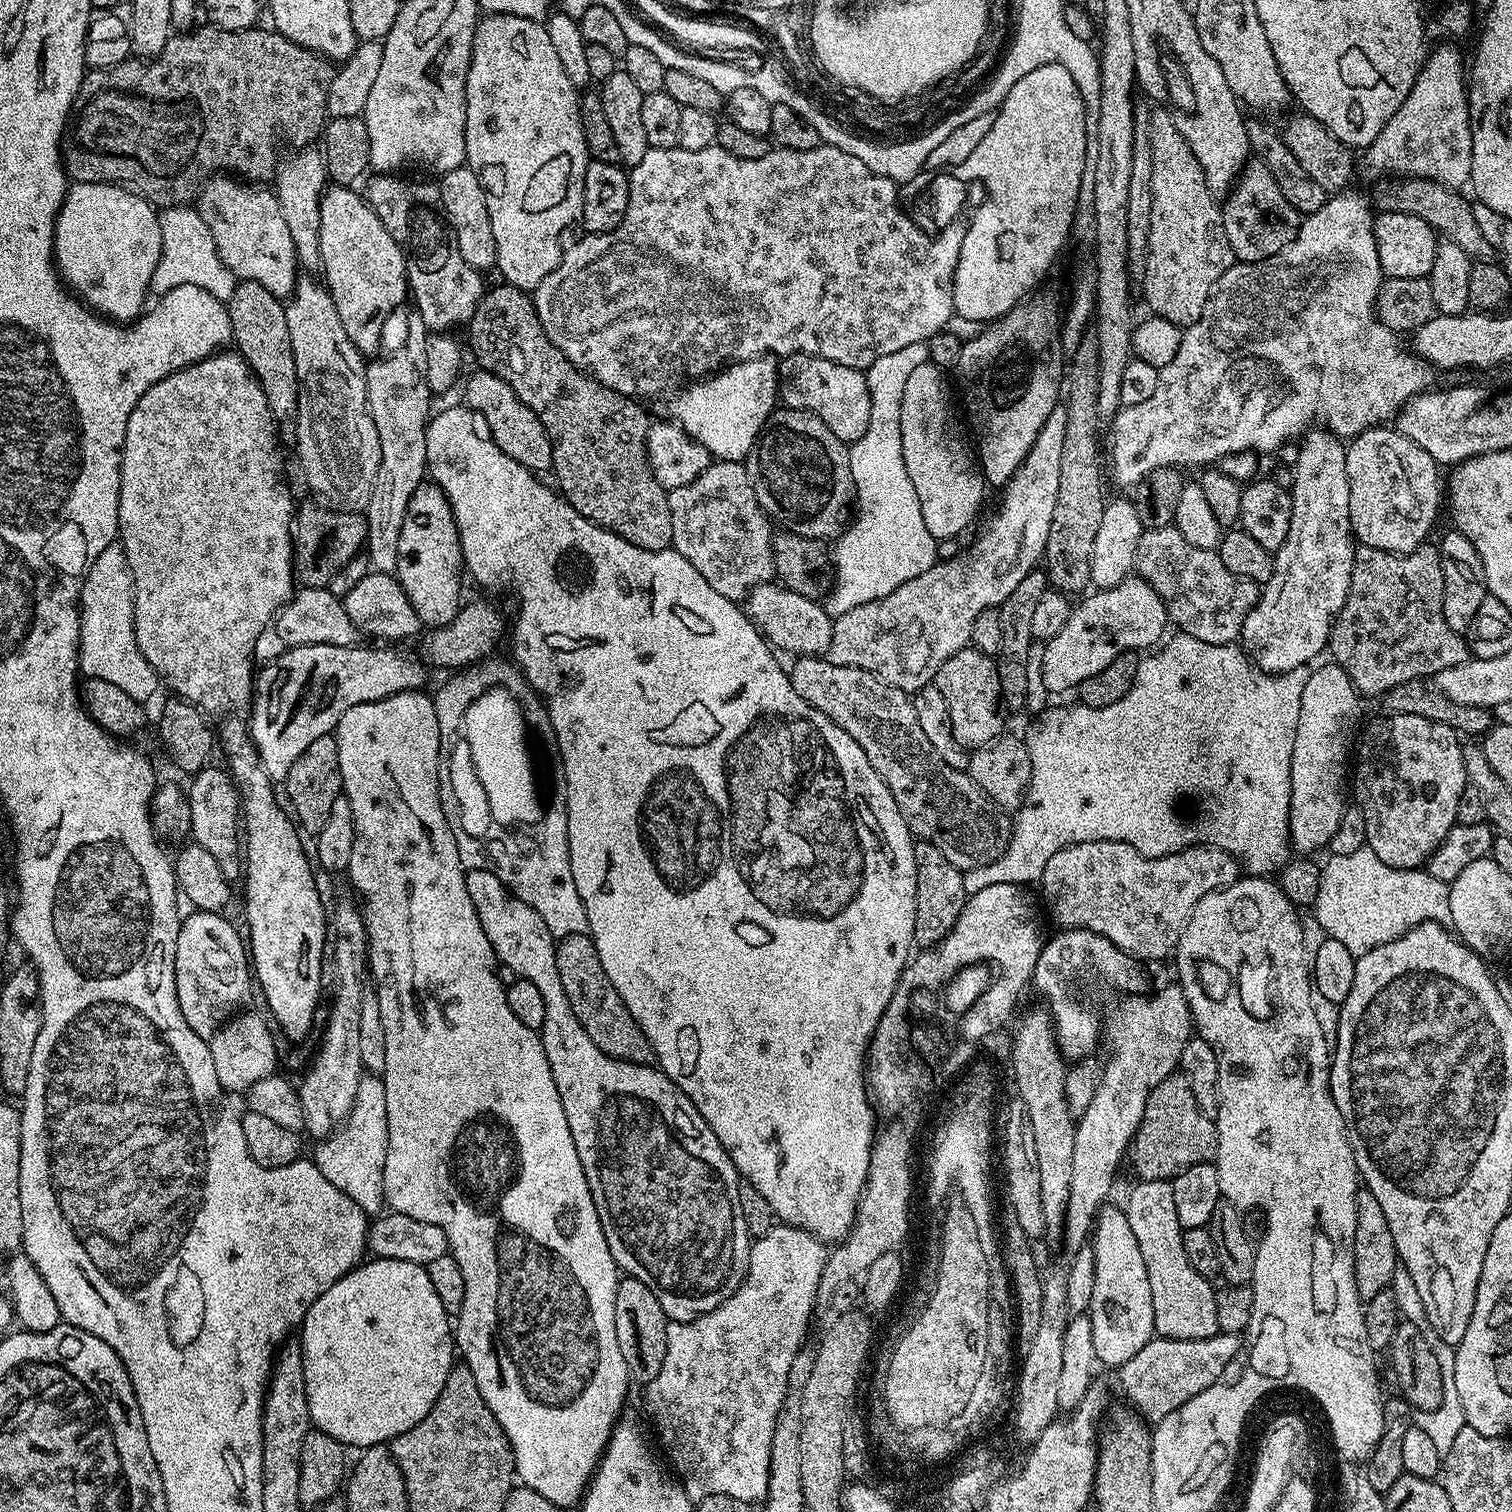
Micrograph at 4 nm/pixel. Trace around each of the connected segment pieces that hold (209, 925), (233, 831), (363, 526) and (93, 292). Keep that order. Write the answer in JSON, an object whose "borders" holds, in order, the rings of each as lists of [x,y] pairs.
{"borders":[[[[189,911],[181,919],[176,947],[176,993],[182,1018],[190,1022],[194,1034],[211,1038],[221,1026],[231,1020],[245,1007],[244,999],[254,992],[254,973],[250,967],[250,952],[245,937],[227,920],[227,915],[218,912]]],[[[206,766],[191,777],[192,785],[186,788],[190,806],[190,836],[218,862],[222,874],[235,878],[242,872],[242,852],[238,847],[238,833],[242,828],[242,801],[235,780],[223,767]]],[[[304,504],[301,508],[299,505],[295,509],[292,526],[292,571],[298,577],[299,583],[306,588],[326,588],[338,568],[346,566],[346,562],[361,555],[368,538],[368,521],[361,513],[338,512],[316,504]]],[[[76,182],[64,195],[54,230],[54,263],[63,283],[82,298],[89,309],[113,322],[135,320],[145,311],[144,299],[150,296],[152,274],[161,250],[162,230],[158,212],[150,200],[145,200],[131,187],[104,182]]]]}

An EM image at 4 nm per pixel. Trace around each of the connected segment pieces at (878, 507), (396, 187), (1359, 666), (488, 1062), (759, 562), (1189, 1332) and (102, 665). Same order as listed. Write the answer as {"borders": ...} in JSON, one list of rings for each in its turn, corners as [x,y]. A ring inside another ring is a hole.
{"borders":[[[[927,343],[905,346],[902,350],[894,350],[894,354],[886,354],[878,358],[866,370],[868,389],[870,390],[870,426],[866,426],[866,434],[851,445],[850,474],[854,474],[856,487],[856,503],[854,519],[835,541],[834,583],[826,597],[829,613],[839,614],[846,610],[854,610],[854,606],[862,606],[880,596],[888,596],[902,582],[910,582],[910,578],[918,578],[918,574],[926,574],[930,566],[938,563],[937,540],[926,530],[926,521],[922,518],[922,506],[918,506],[918,494],[914,490],[914,482],[910,482],[910,474],[906,474],[906,462],[902,458],[902,390],[906,390],[906,378],[923,364],[929,363]]],[[[372,174],[362,195],[378,214],[378,222],[386,226],[386,234],[398,242],[404,255],[411,299],[416,299],[415,315],[422,318],[424,327],[432,334],[444,334],[467,325],[486,291],[479,271],[471,268],[458,254],[458,246],[444,219],[440,207],[440,190],[435,183],[403,180],[400,174]]],[[[1425,542],[1413,552],[1399,553],[1377,548],[1356,548],[1352,581],[1344,605],[1332,622],[1327,651],[1339,664],[1361,697],[1383,697],[1394,686],[1421,678],[1435,678],[1448,667],[1461,666],[1470,658],[1468,641],[1446,624],[1442,612],[1442,558],[1435,543]]],[[[424,690],[399,692],[398,694],[387,696],[381,700],[366,702],[358,706],[350,706],[350,710],[346,710],[342,714],[340,721],[337,722],[334,733],[336,741],[338,742],[338,762],[340,763],[342,795],[350,802],[350,810],[354,818],[354,850],[350,854],[350,862],[348,863],[346,876],[347,879],[352,879],[352,884],[356,887],[357,892],[355,892],[355,895],[362,905],[364,929],[368,935],[368,963],[366,968],[370,973],[371,983],[372,980],[376,983],[374,985],[374,991],[378,998],[378,1014],[382,1014],[382,1030],[386,1030],[386,1066],[382,1073],[382,1079],[385,1086],[386,1120],[389,1123],[389,1140],[386,1146],[385,1156],[384,1200],[391,1211],[401,1212],[410,1218],[418,1218],[418,1222],[434,1222],[434,1226],[438,1226],[442,1230],[442,1234],[446,1234],[448,1251],[454,1258],[454,1262],[458,1262],[458,1270],[462,1270],[462,1278],[466,1281],[466,1298],[462,1302],[459,1313],[454,1320],[454,1344],[458,1349],[459,1355],[460,1352],[464,1355],[461,1356],[462,1363],[468,1367],[470,1374],[474,1374],[474,1382],[478,1382],[478,1390],[482,1394],[482,1398],[486,1398],[486,1406],[490,1406],[490,1410],[494,1414],[498,1426],[502,1426],[502,1430],[510,1442],[512,1453],[514,1454],[514,1462],[516,1463],[516,1476],[518,1477],[519,1483],[523,1487],[542,1494],[542,1498],[546,1498],[546,1502],[554,1502],[554,1506],[572,1510],[575,1504],[577,1507],[583,1501],[584,1494],[588,1490],[589,1484],[592,1483],[592,1476],[596,1473],[596,1467],[599,1466],[600,1460],[604,1457],[604,1452],[608,1448],[608,1440],[611,1438],[613,1430],[616,1429],[616,1422],[620,1419],[626,1408],[624,1399],[628,1396],[630,1377],[628,1375],[628,1367],[626,1366],[626,1358],[622,1358],[622,1349],[618,1347],[618,1334],[614,1330],[614,1294],[616,1293],[618,1283],[618,1269],[614,1258],[610,1254],[610,1246],[606,1242],[606,1234],[602,1230],[602,1222],[598,1218],[598,1210],[594,1206],[594,1198],[590,1194],[590,1186],[586,1182],[586,1174],[582,1170],[582,1158],[574,1146],[574,1138],[570,1134],[570,1126],[566,1122],[566,1110],[562,1110],[562,1098],[558,1098],[558,1086],[554,1086],[554,1074],[550,1070],[550,1062],[544,1053],[544,1047],[540,1041],[537,1029],[531,1028],[530,1026],[522,1026],[522,1022],[518,1022],[518,1017],[515,1016],[514,1010],[510,1010],[510,1006],[506,1002],[508,990],[503,981],[500,980],[496,952],[490,946],[490,938],[486,938],[486,930],[482,930],[482,922],[478,922],[478,914],[474,910],[474,902],[470,902],[470,894],[466,894],[466,882],[464,881],[466,864],[460,861],[463,860],[462,853],[458,850],[458,842],[454,842],[454,834],[450,830],[450,826],[444,817],[446,811],[445,801],[440,801],[442,777],[440,775],[440,731],[438,730],[438,714],[436,713],[433,697],[429,693],[427,696],[426,693],[427,691]]],[[[716,460],[709,464],[706,470],[702,470],[702,474],[698,474],[698,478],[694,478],[694,482],[671,489],[668,492],[668,501],[670,502],[670,522],[674,526],[672,548],[678,554],[682,554],[682,558],[686,558],[690,562],[690,566],[694,566],[694,570],[698,570],[698,574],[702,574],[702,578],[706,578],[706,582],[710,582],[710,586],[714,586],[714,590],[718,590],[718,594],[722,594],[722,598],[730,598],[737,602],[743,601],[748,593],[756,589],[759,584],[767,584],[776,576],[776,563],[772,553],[774,531],[772,532],[771,526],[773,527],[773,525],[770,523],[769,517],[764,515],[762,506],[754,494],[754,486],[750,482],[750,474],[741,461]]],[[[1140,1180],[1123,1205],[1130,1230],[1138,1238],[1142,1262],[1146,1262],[1146,1278],[1150,1278],[1150,1298],[1154,1302],[1155,1335],[1166,1339],[1202,1340],[1220,1332],[1216,1293],[1213,1281],[1207,1280],[1186,1258],[1182,1246],[1184,1229],[1174,1210],[1174,1190],[1167,1180]]],[[[114,542],[94,558],[80,591],[79,671],[118,686],[138,701],[148,702],[162,681],[142,650],[138,650],[132,597],[132,571],[128,569],[124,547]]]]}

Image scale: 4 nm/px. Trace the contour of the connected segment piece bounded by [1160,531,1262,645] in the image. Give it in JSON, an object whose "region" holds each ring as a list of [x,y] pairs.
{"region":[[[1180,531],[1176,534],[1176,580],[1168,580],[1168,584],[1176,584],[1176,604],[1172,604],[1172,600],[1168,600],[1168,596],[1160,596],[1163,605],[1166,606],[1169,621],[1177,628],[1183,635],[1197,638],[1200,642],[1208,642],[1210,645],[1226,645],[1235,643],[1239,639],[1239,634],[1243,628],[1246,617],[1250,609],[1255,608],[1261,593],[1261,587],[1250,579],[1240,579],[1234,574],[1230,574],[1223,565],[1220,554],[1215,549],[1196,547],[1186,542]]]}

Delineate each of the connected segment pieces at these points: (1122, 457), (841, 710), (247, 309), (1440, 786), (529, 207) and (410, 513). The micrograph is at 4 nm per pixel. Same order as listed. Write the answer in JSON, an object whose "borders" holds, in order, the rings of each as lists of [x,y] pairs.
{"borders":[[[[1345,190],[1343,192],[1335,193],[1327,202],[1325,202],[1317,212],[1307,215],[1300,223],[1299,230],[1296,231],[1296,236],[1287,243],[1282,250],[1278,251],[1277,254],[1271,255],[1270,258],[1260,259],[1258,262],[1246,263],[1244,261],[1233,263],[1230,270],[1226,270],[1222,274],[1222,278],[1218,280],[1215,284],[1214,290],[1211,292],[1210,298],[1206,302],[1206,306],[1203,307],[1202,314],[1198,318],[1198,322],[1194,322],[1192,325],[1185,327],[1183,329],[1180,345],[1178,350],[1174,354],[1174,358],[1170,358],[1170,362],[1166,367],[1160,369],[1158,374],[1158,386],[1154,390],[1154,394],[1150,394],[1150,398],[1146,398],[1146,402],[1138,402],[1137,404],[1130,404],[1121,407],[1120,411],[1116,413],[1111,421],[1110,427],[1112,427],[1112,437],[1106,440],[1106,452],[1112,455],[1112,476],[1121,484],[1125,490],[1131,489],[1137,484],[1139,480],[1144,479],[1145,476],[1150,475],[1155,468],[1167,468],[1169,466],[1185,466],[1184,464],[1204,464],[1200,466],[1212,466],[1217,462],[1224,459],[1225,456],[1231,456],[1233,452],[1246,452],[1253,451],[1257,454],[1263,454],[1263,452],[1272,452],[1275,448],[1280,448],[1283,446],[1287,440],[1295,441],[1297,438],[1303,437],[1304,433],[1309,431],[1310,426],[1316,420],[1316,416],[1320,416],[1320,420],[1325,429],[1331,432],[1333,436],[1337,438],[1355,438],[1364,432],[1367,428],[1373,426],[1383,425],[1385,422],[1399,413],[1401,407],[1408,403],[1416,396],[1421,393],[1429,391],[1430,385],[1428,384],[1432,380],[1432,374],[1434,374],[1433,369],[1429,367],[1427,363],[1420,359],[1415,353],[1415,351],[1408,350],[1404,352],[1404,348],[1400,345],[1401,337],[1397,333],[1392,332],[1388,329],[1376,315],[1376,303],[1378,299],[1378,293],[1382,288],[1382,273],[1380,271],[1380,263],[1378,262],[1378,250],[1376,249],[1376,243],[1374,242],[1374,234],[1372,233],[1372,222],[1374,219],[1374,212],[1364,205],[1364,200],[1359,196],[1358,193],[1352,192],[1353,190]]],[[[823,655],[801,656],[791,662],[794,690],[862,746],[870,766],[878,770],[882,782],[894,794],[913,837],[938,846],[961,870],[970,868],[970,856],[984,856],[984,826],[992,820],[996,805],[977,788],[967,771],[946,766],[938,758],[938,750],[930,746],[922,726],[918,726],[912,696],[866,670],[836,664]]],[[[241,280],[226,302],[232,323],[235,351],[244,357],[266,394],[266,402],[277,422],[295,421],[298,410],[298,370],[294,370],[294,350],[290,346],[290,326],[286,326],[285,305],[281,297],[270,294],[258,282]]],[[[1380,714],[1377,720],[1372,720],[1367,724],[1368,721],[1363,725],[1362,731],[1358,736],[1358,747],[1354,752],[1354,771],[1350,776],[1351,791],[1353,793],[1356,791],[1355,807],[1362,814],[1362,818],[1366,822],[1365,845],[1382,862],[1386,862],[1386,866],[1394,866],[1395,868],[1420,868],[1421,866],[1427,865],[1430,854],[1434,854],[1434,850],[1444,841],[1446,834],[1450,834],[1452,827],[1457,824],[1458,798],[1462,798],[1462,790],[1464,789],[1464,785],[1468,783],[1468,775],[1462,762],[1461,737],[1458,735],[1456,729],[1445,724],[1439,724],[1436,720],[1431,720],[1430,718],[1422,718],[1418,714]]],[[[488,14],[488,15],[485,15],[485,16],[484,16],[484,17],[483,17],[483,19],[481,19],[481,20],[480,20],[480,21],[479,21],[479,23],[477,23],[477,25],[476,25],[476,33],[475,33],[475,34],[474,34],[474,46],[473,46],[473,47],[472,47],[472,57],[471,57],[471,58],[470,58],[470,70],[469,70],[469,71],[468,71],[468,73],[467,73],[467,74],[466,74],[466,126],[465,126],[465,127],[464,127],[464,141],[465,141],[465,142],[466,142],[466,164],[467,164],[467,167],[469,167],[469,168],[471,168],[471,169],[472,169],[472,172],[473,172],[473,173],[474,173],[474,174],[478,174],[478,178],[479,178],[479,179],[480,179],[480,181],[481,181],[481,182],[482,182],[482,186],[483,186],[483,187],[484,187],[484,190],[485,190],[485,192],[487,192],[487,194],[488,194],[488,197],[487,197],[487,198],[486,198],[486,206],[487,206],[487,207],[488,207],[488,213],[489,213],[489,214],[490,214],[490,226],[494,226],[494,246],[495,246],[495,247],[496,247],[496,268],[497,268],[497,269],[498,269],[498,272],[501,272],[501,274],[502,274],[502,275],[504,275],[504,276],[501,276],[501,277],[503,277],[503,279],[504,279],[504,280],[505,280],[505,281],[507,281],[507,283],[509,283],[509,284],[512,284],[512,285],[513,285],[513,286],[514,286],[514,287],[516,287],[516,288],[522,288],[522,289],[525,289],[525,290],[531,290],[531,289],[534,289],[534,288],[536,288],[536,287],[537,287],[537,286],[538,286],[538,282],[542,282],[542,278],[546,278],[546,274],[550,274],[550,273],[551,273],[551,272],[552,272],[552,271],[553,271],[553,270],[554,270],[554,269],[555,269],[555,268],[556,268],[556,267],[558,267],[558,265],[560,265],[560,257],[561,257],[561,255],[562,255],[562,243],[561,243],[561,244],[560,244],[560,235],[562,235],[562,234],[563,234],[563,232],[564,232],[564,231],[566,231],[566,230],[567,230],[567,228],[568,228],[568,227],[570,227],[570,226],[571,226],[571,224],[572,224],[572,223],[574,223],[574,222],[575,222],[575,223],[577,223],[577,221],[579,221],[579,220],[580,220],[580,215],[581,215],[581,214],[582,214],[582,190],[583,190],[583,189],[584,189],[584,179],[585,179],[585,178],[586,178],[586,166],[587,166],[587,165],[588,165],[588,164],[589,164],[589,163],[590,163],[590,157],[589,157],[589,154],[588,154],[588,147],[587,147],[587,146],[586,146],[586,138],[585,138],[585,137],[584,137],[584,135],[583,135],[583,134],[582,134],[582,122],[581,122],[581,121],[580,121],[580,96],[579,96],[579,95],[578,95],[578,89],[577,89],[577,88],[575,88],[575,87],[574,87],[574,86],[573,86],[573,84],[572,84],[572,83],[571,83],[571,82],[570,82],[570,78],[566,78],[566,70],[562,70],[562,62],[561,62],[561,60],[559,60],[559,59],[558,59],[558,54],[557,54],[557,53],[556,53],[556,51],[555,51],[555,50],[554,50],[554,46],[553,46],[553,45],[552,45],[552,44],[551,44],[551,43],[550,43],[550,34],[549,34],[549,33],[548,33],[548,30],[547,30],[547,27],[545,27],[545,25],[544,25],[544,24],[543,24],[543,23],[541,23],[541,21],[540,21],[540,20],[539,20],[539,19],[536,19],[536,18],[533,18],[533,17],[532,17],[532,16],[531,16],[531,15],[527,15],[527,16],[515,16],[515,15],[514,15],[514,14]]],[[[422,483],[406,506],[406,518],[398,538],[398,566],[394,573],[421,625],[429,629],[441,628],[459,614],[462,607],[460,572],[462,576],[464,571],[460,531],[454,522],[450,502],[436,484]]]]}

